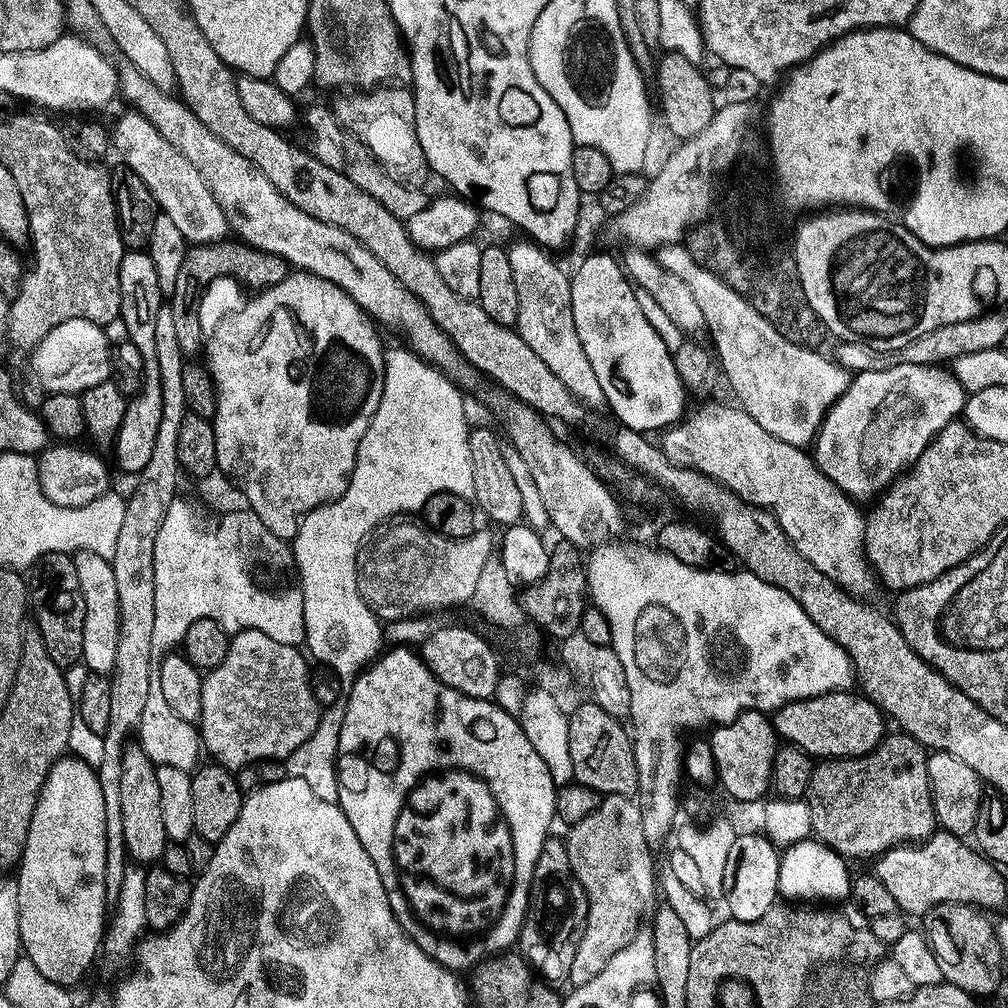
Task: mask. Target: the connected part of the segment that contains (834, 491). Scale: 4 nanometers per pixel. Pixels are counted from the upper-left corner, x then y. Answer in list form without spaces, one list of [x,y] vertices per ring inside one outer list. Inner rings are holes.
[[[708,404],[701,412],[691,416],[692,413],[683,422],[663,433],[662,449],[666,458],[672,464],[698,471],[716,480],[733,494],[740,496],[745,503],[755,508],[767,509],[776,517],[789,542],[806,562],[812,563],[818,571],[832,579],[850,596],[863,602],[871,601],[871,596],[875,594],[876,588],[878,589],[878,577],[868,561],[863,539],[840,540],[848,535],[859,537],[866,527],[865,515],[860,514],[861,509],[852,497],[846,495],[834,482],[830,482],[830,478],[821,474],[815,459],[805,449],[786,445],[764,430],[750,427],[747,414],[739,407],[727,408],[724,404]]]

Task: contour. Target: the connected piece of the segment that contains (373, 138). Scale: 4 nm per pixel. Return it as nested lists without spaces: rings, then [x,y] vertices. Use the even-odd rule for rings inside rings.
[[[385,86],[351,95],[333,103],[333,113],[351,136],[363,143],[391,176],[412,189],[425,189],[432,171],[425,151],[417,141],[417,104],[415,93],[404,86]]]

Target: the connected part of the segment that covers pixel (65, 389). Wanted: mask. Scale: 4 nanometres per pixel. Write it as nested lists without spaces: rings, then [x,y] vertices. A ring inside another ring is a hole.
[[[74,318],[70,322],[62,322],[31,353],[32,372],[36,380],[45,388],[48,396],[70,394],[82,397],[84,392],[96,386],[102,386],[112,380],[112,354],[114,344],[108,341],[103,327],[89,320]]]

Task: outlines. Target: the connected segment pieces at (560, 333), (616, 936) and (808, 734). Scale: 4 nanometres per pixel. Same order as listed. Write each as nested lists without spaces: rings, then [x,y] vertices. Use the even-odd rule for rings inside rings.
[[[535,242],[511,245],[508,248],[510,266],[514,269],[514,283],[518,286],[518,329],[522,341],[546,362],[551,373],[566,384],[566,389],[591,410],[608,408],[608,399],[598,383],[598,374],[582,350],[578,326],[574,322],[574,294],[572,276],[564,273],[549,253]]]
[[[604,796],[598,810],[585,821],[572,826],[569,836],[566,836],[570,864],[576,880],[582,882],[588,895],[588,925],[578,946],[578,958],[574,958],[571,978],[571,983],[577,988],[592,982],[616,954],[622,954],[622,950],[626,950],[626,946],[630,946],[641,935],[644,915],[652,899],[658,896],[658,872],[656,876],[656,864],[652,861],[653,845],[646,838],[643,807],[634,801],[627,796]]]
[[[845,690],[785,704],[774,716],[776,735],[785,745],[801,748],[820,762],[869,756],[886,739],[886,716],[878,705],[864,694]]]

